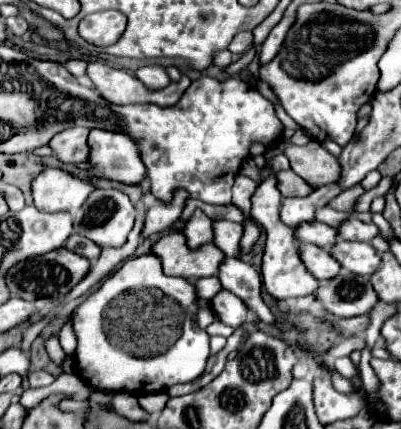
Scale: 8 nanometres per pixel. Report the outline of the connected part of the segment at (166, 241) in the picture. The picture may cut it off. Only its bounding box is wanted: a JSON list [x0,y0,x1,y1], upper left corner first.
[150,233,224,281]

